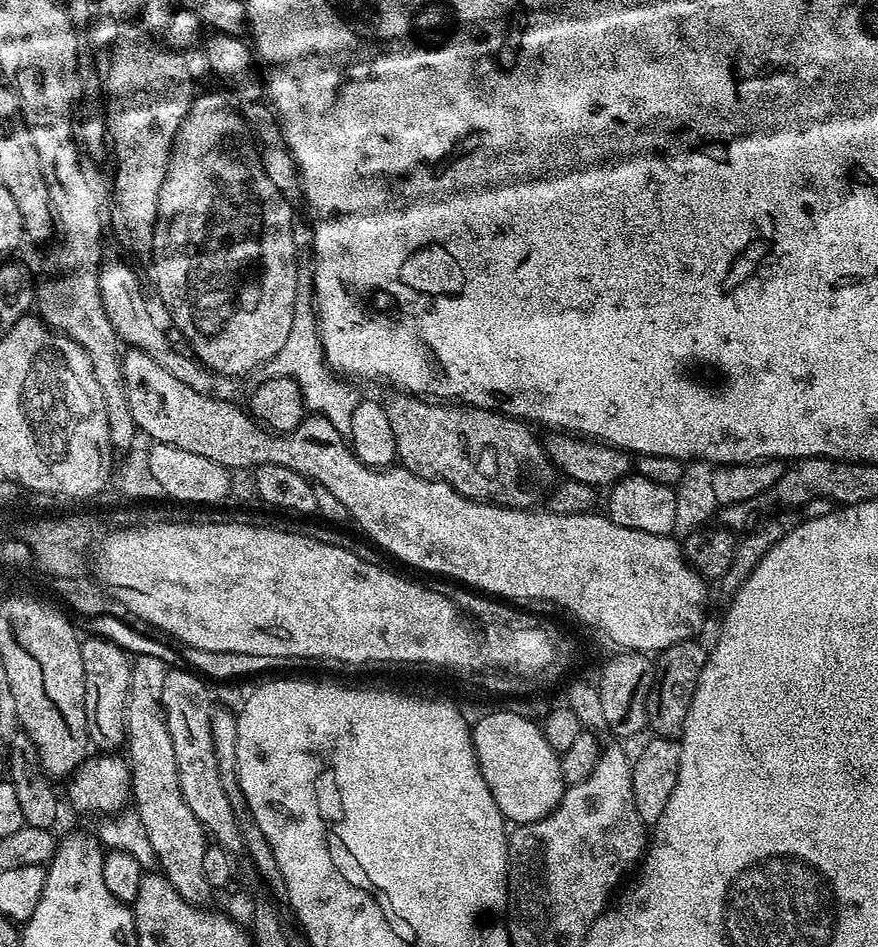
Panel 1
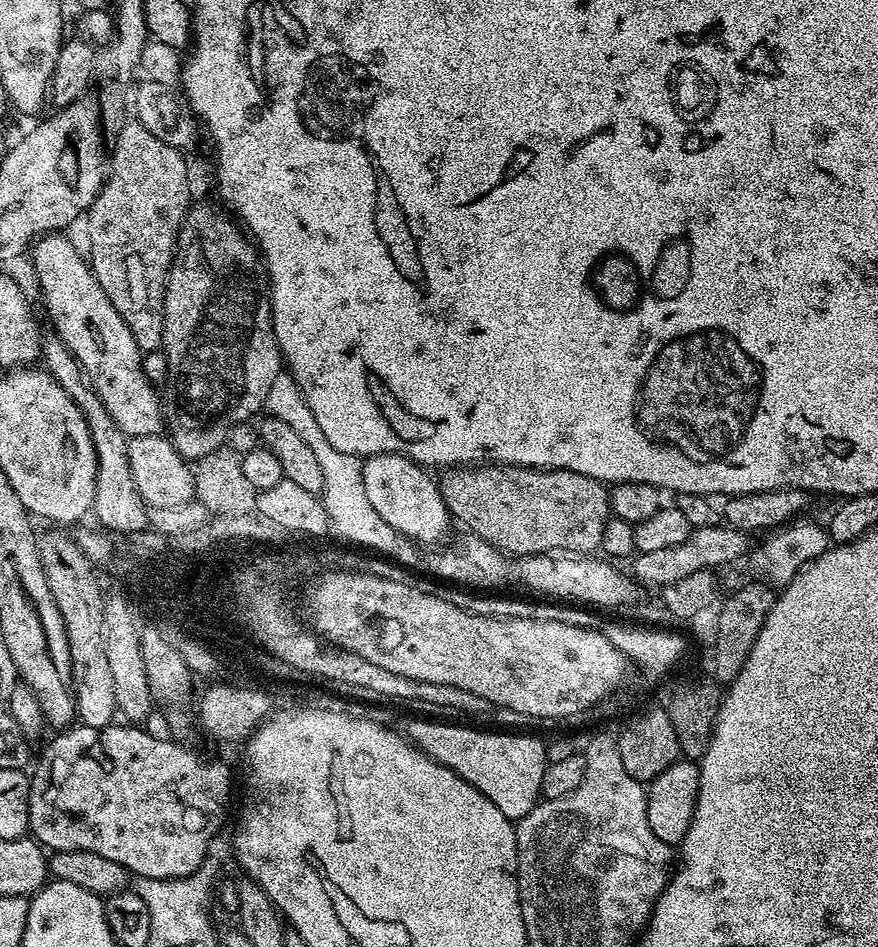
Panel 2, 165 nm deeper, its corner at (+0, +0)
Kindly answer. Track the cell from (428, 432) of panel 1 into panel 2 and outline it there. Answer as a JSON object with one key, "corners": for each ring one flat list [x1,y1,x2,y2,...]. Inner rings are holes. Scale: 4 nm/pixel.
{"corners":[[481,464,479,466,453,466,443,473,444,477,439,477,438,483,440,493,442,494,442,502,446,502,448,507,448,515,453,521,456,520,460,524,465,524,467,531,471,535,478,536,490,542,501,552,511,554,513,557,522,556,538,556,541,554,592,554,597,551,604,543,604,528,610,519,610,492,605,485,594,478,586,478,586,474,578,474,570,470,562,470,561,468,521,468,514,464]]}

